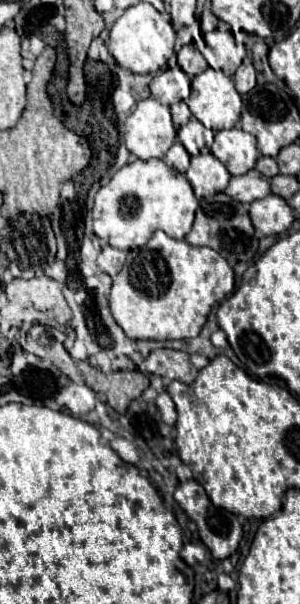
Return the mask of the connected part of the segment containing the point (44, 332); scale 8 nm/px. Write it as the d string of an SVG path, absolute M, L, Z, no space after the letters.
M33 326L29 332L27 332L27 346L25 350L31 352L31 354L37 354L41 358L47 358L51 360L63 374L67 374L73 382L83 382L83 374L79 372L77 368L77 362L69 356L69 352L63 348L63 340L65 340L65 334L55 330L55 328L49 328L49 326Z

